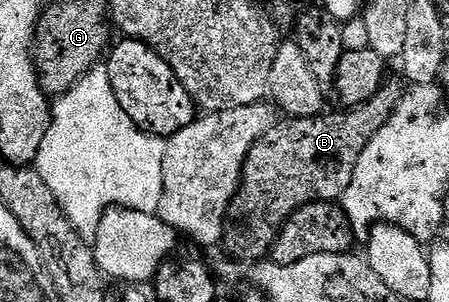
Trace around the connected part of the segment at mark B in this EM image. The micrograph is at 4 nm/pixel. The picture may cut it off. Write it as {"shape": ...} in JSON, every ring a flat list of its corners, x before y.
{"shape":[[387,78,378,93,362,106,342,109,340,113,327,112,315,117,291,118,287,122,289,125,277,124,251,147,244,162,241,187,234,191,234,196,224,207,227,224,236,225,236,231,244,242,236,251,238,256,254,262,263,260,271,252,282,225,298,208,310,203,341,200,352,181,360,155,372,137,386,125,405,93,405,84,399,81]]}

